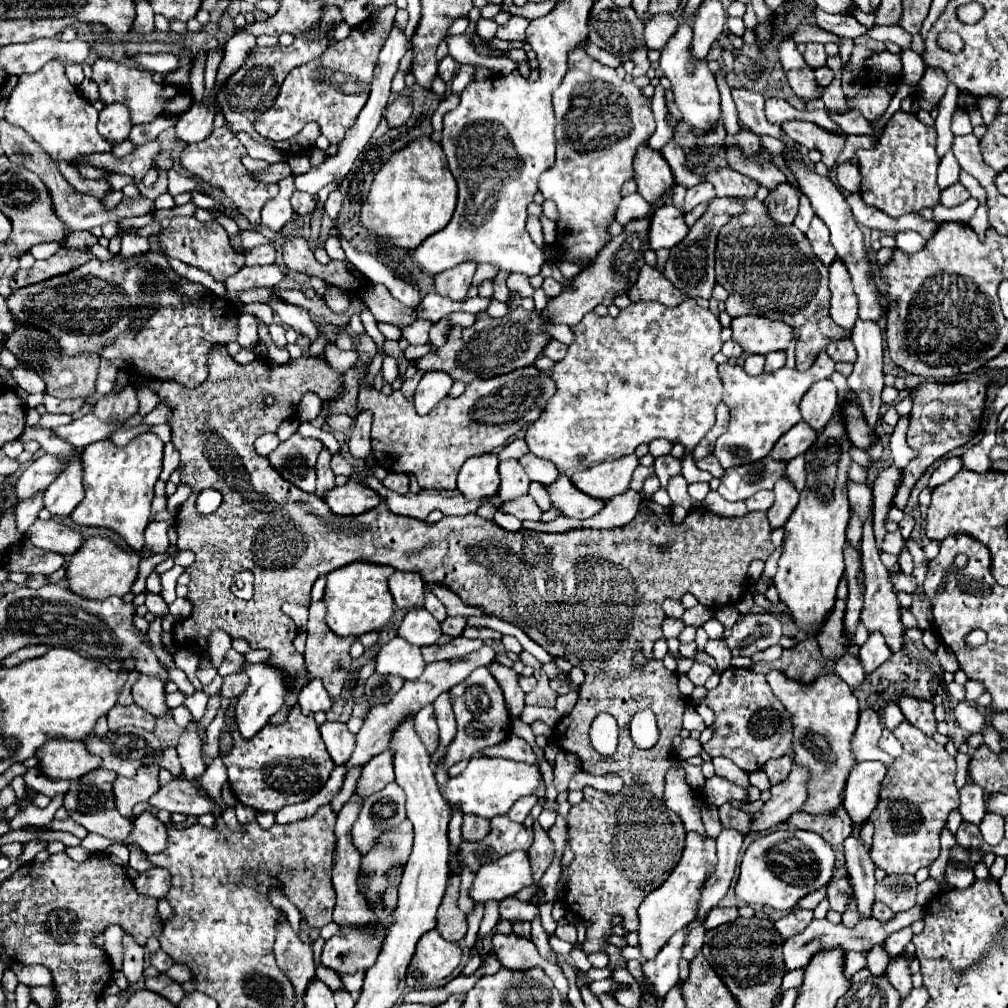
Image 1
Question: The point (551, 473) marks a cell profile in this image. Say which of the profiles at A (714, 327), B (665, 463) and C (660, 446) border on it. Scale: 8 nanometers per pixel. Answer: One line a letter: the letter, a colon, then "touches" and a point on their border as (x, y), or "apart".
A: touches (546, 459)
B: apart
C: apart

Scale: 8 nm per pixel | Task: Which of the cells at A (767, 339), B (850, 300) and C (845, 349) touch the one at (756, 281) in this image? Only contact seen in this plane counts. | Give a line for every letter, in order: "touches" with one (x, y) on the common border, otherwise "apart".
A: touches (766, 318)
B: touches (829, 305)
C: touches (835, 340)

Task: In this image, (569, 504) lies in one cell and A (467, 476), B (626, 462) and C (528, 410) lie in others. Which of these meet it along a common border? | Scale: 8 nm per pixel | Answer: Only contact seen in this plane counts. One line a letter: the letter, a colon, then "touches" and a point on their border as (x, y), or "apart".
A: apart
B: touches (585, 492)
C: apart

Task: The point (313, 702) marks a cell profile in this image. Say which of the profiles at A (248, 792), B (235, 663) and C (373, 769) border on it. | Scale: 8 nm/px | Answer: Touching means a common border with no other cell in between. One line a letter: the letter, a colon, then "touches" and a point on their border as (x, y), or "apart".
A: touches (302, 711)
B: apart
C: apart

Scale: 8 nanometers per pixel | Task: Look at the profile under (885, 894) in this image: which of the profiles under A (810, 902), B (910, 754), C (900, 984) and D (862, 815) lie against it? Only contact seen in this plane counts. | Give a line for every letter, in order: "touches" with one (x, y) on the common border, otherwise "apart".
A: apart
B: touches (900, 873)
C: apart
D: apart

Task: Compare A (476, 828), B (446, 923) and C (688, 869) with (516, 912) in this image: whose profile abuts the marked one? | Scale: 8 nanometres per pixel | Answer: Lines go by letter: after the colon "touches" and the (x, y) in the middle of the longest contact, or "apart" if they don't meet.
A: apart
B: apart
C: apart

